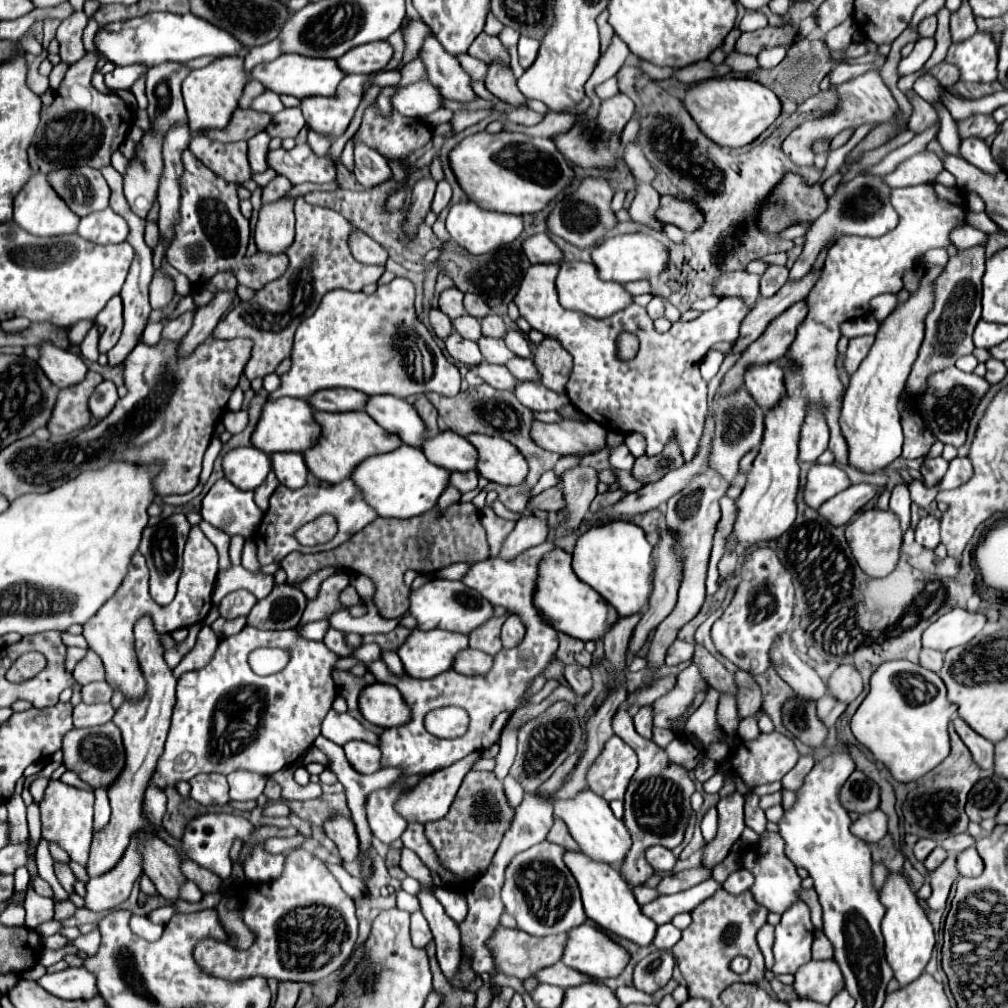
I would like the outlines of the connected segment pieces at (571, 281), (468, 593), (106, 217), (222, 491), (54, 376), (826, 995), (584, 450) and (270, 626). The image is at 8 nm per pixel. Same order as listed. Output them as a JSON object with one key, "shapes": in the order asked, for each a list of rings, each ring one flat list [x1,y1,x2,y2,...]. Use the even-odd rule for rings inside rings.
{"shapes":[[[564,262,556,278,556,290,560,304,570,310,578,310,592,318,608,318,634,302,634,296,618,282,606,282,598,276,598,270,590,262]],[[440,578,428,580,424,586,410,590,408,600,410,600,408,612,410,612,410,616,416,618,420,630,444,628,444,630,468,634,470,630,474,630,474,626,480,626,482,622,486,622,486,618,490,618,494,614,492,604,486,602,486,598,482,598,476,590,470,590,462,582,440,580]],[[112,208,92,212,80,220,78,234,94,244,120,244,128,238,130,228,122,216,118,216]],[[226,478,218,480,210,490,208,494,204,496,202,500,202,510,200,510,200,516,210,522,212,526,224,530,228,536,244,536,244,538,250,538,258,526,260,526,260,520,262,520,262,510,256,506,254,502,254,494,252,492,244,492,244,490,238,490,232,482,228,482]],[[42,340,38,344,38,352,40,368,58,388,66,388,74,382,80,382,88,372,86,362,82,360,80,354,64,350,56,346,52,340]],[[810,960,796,972,794,990,800,998,830,1004,842,988,844,976,834,960]],[[534,422,532,438,544,450,568,456,568,454,588,454,604,448,604,428,596,422,558,422,544,424]],[[288,584,274,586,274,590,256,602,248,614,248,624,262,630,286,630,300,622,306,608,306,596]]]}

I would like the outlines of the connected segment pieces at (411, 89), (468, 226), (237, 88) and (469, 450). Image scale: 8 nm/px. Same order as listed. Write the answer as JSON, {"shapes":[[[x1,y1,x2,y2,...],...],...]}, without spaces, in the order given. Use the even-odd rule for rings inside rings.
{"shapes":[[[424,80,398,88,396,94,390,98,390,102,398,114,422,118,442,106,442,96,428,80]],[[470,200,454,204,450,208,450,212,448,212,448,218,446,218,446,230,470,254,486,254,486,252,496,250,496,248,500,248,504,244,510,244,522,234,522,228,524,228,522,216,482,210,476,202,470,202]],[[216,58,204,68,192,70,182,82,182,96,188,112,190,132,200,128,222,128,230,120,230,114,238,108,238,100,246,86,244,76,244,58]],[[438,432,426,440,422,450,430,462,446,466,450,472,470,472,478,464,478,450,456,432]]]}

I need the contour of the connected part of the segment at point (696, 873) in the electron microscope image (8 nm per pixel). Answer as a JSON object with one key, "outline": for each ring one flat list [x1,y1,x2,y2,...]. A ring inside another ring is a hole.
{"outline":[[704,868,682,870,682,872,674,872,670,876,664,876,662,882,656,886,656,890,658,890,658,894,676,894,676,892,692,888,694,884,700,884,706,878,710,878,710,872]]}

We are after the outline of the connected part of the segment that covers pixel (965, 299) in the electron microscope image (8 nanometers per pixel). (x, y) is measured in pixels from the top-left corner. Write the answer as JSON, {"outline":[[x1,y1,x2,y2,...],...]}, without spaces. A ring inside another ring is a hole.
{"outline":[[984,248,960,250,958,256,950,258,942,274,934,280,934,304,926,314,926,338,920,354,912,366,906,394,916,394,926,384,928,374,952,366,960,356,972,354,972,332,980,320,980,298,982,298,982,274,984,274]]}

